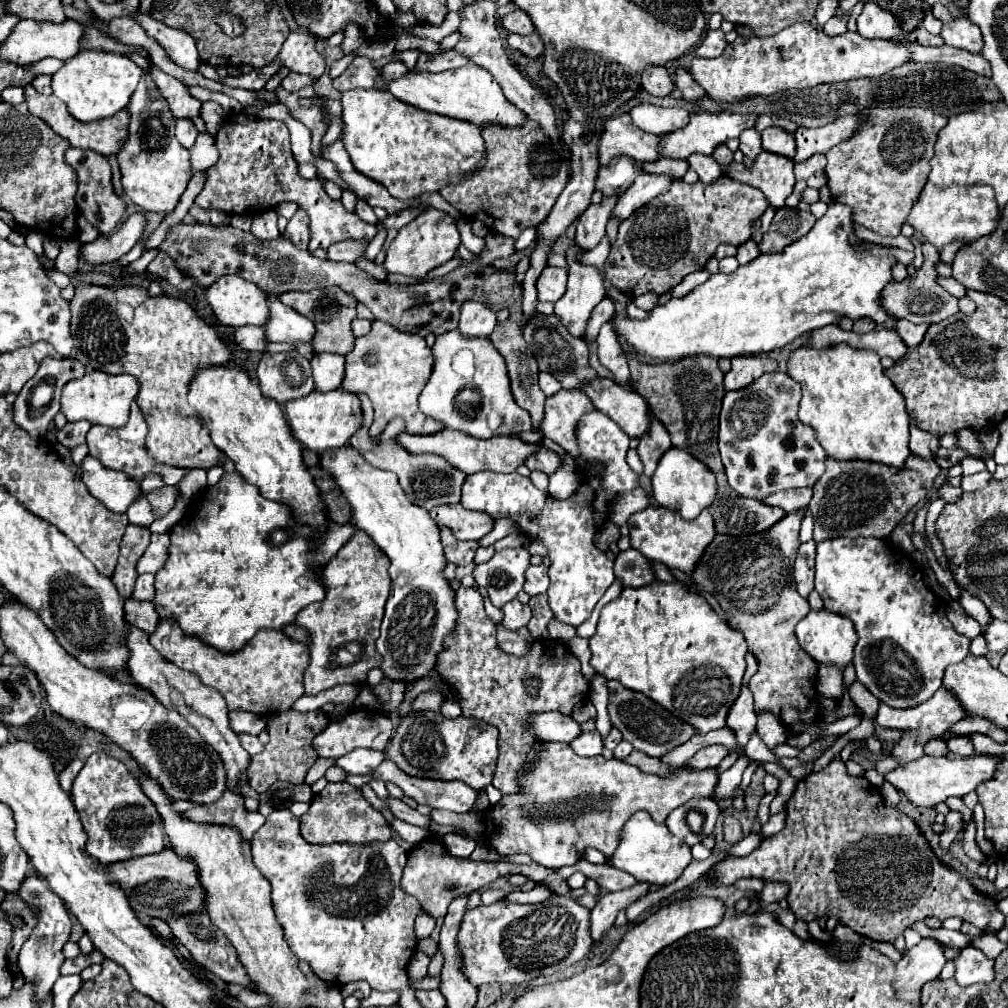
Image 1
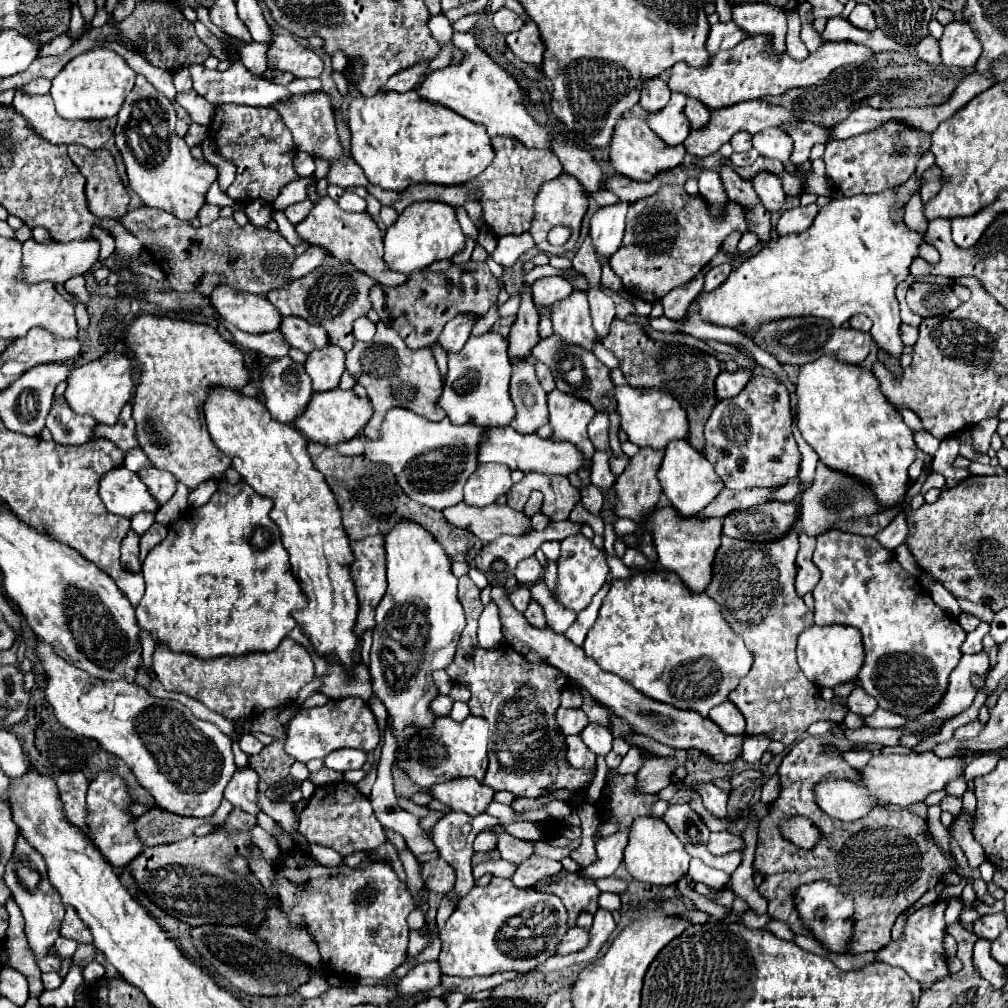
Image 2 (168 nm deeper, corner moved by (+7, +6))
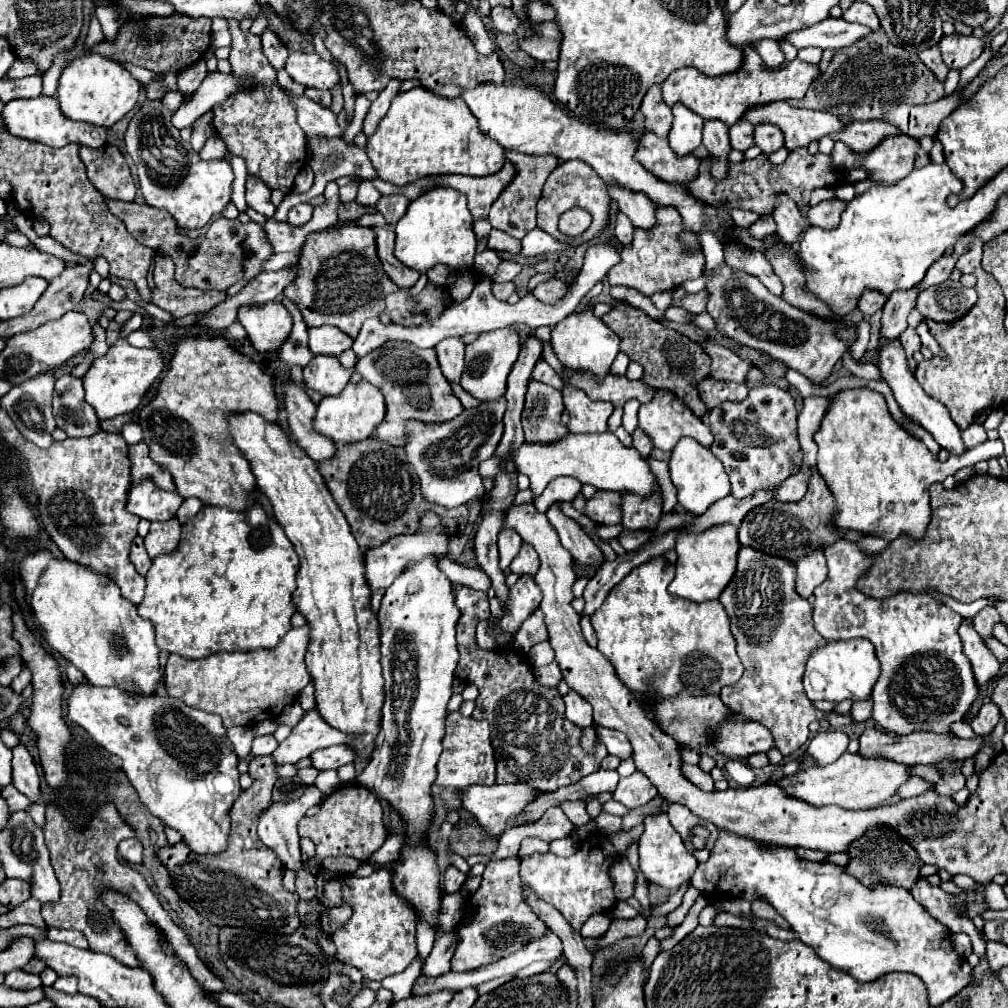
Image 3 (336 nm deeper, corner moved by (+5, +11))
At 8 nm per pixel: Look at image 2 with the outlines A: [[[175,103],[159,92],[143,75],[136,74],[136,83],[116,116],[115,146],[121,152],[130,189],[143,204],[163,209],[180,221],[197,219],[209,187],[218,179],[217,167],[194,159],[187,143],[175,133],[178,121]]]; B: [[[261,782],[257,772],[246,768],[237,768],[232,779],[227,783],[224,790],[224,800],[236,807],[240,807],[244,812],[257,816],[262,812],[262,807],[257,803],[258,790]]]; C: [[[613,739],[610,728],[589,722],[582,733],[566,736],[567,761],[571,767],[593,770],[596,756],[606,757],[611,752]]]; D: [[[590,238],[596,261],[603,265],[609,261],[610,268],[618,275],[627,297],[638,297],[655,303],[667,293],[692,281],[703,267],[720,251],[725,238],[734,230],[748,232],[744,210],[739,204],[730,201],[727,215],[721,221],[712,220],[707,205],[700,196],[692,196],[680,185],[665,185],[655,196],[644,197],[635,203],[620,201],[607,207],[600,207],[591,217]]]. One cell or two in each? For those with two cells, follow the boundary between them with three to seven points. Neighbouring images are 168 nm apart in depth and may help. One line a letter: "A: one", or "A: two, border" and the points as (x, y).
A: one
B: one
C: two, border (580, 734), (581, 740), (595, 756)
D: two, border (630, 204), (625, 214), (625, 228), (622, 241), (609, 262)

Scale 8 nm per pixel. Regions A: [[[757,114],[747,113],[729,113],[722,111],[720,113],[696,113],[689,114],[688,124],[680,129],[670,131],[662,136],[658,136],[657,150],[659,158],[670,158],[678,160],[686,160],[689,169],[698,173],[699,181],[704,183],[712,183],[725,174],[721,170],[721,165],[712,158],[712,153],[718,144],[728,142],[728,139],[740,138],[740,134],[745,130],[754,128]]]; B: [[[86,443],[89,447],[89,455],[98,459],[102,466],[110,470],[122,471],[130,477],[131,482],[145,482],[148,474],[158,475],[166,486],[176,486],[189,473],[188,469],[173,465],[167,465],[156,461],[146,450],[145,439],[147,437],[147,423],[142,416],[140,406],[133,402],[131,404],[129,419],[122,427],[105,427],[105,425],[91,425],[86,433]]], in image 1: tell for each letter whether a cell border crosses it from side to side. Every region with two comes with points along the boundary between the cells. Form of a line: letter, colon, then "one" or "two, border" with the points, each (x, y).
A: two, border (711, 156), (694, 152), (684, 159)
B: one

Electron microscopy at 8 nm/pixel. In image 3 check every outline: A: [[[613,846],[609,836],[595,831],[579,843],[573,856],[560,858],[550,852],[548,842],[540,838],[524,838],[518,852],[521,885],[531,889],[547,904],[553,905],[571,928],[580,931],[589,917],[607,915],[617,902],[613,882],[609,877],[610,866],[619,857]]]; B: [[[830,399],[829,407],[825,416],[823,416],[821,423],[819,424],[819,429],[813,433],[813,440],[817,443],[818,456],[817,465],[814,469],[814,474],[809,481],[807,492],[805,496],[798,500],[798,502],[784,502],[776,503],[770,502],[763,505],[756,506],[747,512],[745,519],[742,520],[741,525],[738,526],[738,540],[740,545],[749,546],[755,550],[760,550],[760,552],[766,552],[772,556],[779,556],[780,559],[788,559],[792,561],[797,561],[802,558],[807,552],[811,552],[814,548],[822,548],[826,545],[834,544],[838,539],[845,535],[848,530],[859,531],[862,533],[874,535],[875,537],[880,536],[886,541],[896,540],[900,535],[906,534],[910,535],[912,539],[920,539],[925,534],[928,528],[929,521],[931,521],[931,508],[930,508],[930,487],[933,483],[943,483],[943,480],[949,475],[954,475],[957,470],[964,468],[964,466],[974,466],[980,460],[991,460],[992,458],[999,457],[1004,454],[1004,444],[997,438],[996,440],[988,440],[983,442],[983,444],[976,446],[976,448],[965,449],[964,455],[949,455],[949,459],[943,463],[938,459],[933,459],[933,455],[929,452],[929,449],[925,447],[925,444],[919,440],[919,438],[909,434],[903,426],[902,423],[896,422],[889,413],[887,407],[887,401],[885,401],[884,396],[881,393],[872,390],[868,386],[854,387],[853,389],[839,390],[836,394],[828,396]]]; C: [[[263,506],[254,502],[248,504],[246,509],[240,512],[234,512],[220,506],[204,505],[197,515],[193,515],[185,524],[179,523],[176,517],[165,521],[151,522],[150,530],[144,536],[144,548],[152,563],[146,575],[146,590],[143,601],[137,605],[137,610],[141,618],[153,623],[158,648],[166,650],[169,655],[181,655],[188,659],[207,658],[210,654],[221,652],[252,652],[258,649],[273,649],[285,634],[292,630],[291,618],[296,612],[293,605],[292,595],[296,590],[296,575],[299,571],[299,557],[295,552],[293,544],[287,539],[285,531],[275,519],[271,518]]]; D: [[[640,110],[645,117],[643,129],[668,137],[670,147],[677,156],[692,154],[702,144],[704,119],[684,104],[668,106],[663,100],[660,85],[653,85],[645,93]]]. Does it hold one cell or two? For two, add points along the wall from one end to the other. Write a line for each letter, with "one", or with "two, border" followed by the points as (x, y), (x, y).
A: two, border (549, 852), (544, 854), (536, 852), (520, 859)
B: two, border (816, 468), (833, 497), (833, 522), (846, 530)
C: two, border (181, 524), (177, 546), (171, 551), (160, 553), (152, 559)
D: two, border (672, 107), (672, 119), (668, 129), (668, 136)

